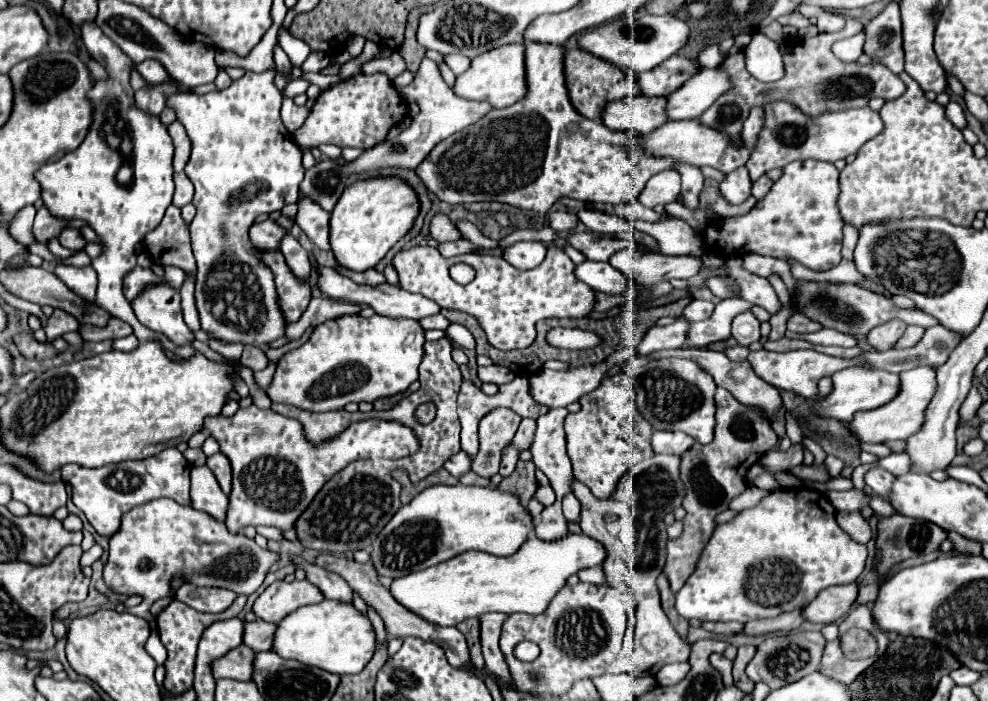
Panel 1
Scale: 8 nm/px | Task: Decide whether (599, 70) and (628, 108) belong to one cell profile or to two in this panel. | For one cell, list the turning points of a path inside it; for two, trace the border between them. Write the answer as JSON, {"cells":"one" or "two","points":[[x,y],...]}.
{"cells":"two","points":[[601,122],[602,113],[610,103],[613,103],[614,101],[621,101],[622,99],[627,99],[630,97],[637,97],[641,94]]}

